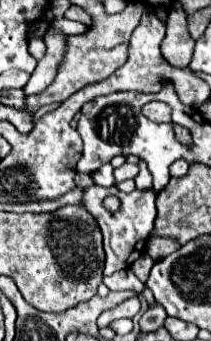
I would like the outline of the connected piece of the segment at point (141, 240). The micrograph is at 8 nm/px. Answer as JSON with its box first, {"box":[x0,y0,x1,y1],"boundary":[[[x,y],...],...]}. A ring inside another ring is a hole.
{"box":[83,184,157,274],"boundary":[[[115,184],[109,188],[103,186],[89,186],[83,188],[83,208],[87,208],[89,214],[97,220],[101,234],[103,234],[103,248],[105,248],[105,268],[103,274],[113,274],[117,270],[127,270],[139,256],[145,254],[145,244],[149,240],[149,234],[153,230],[153,220],[157,216],[155,208],[155,196],[157,192],[151,190],[133,190],[133,192],[121,192]],[[105,196],[117,196],[121,200],[121,208],[117,212],[109,212],[103,208]]]}

